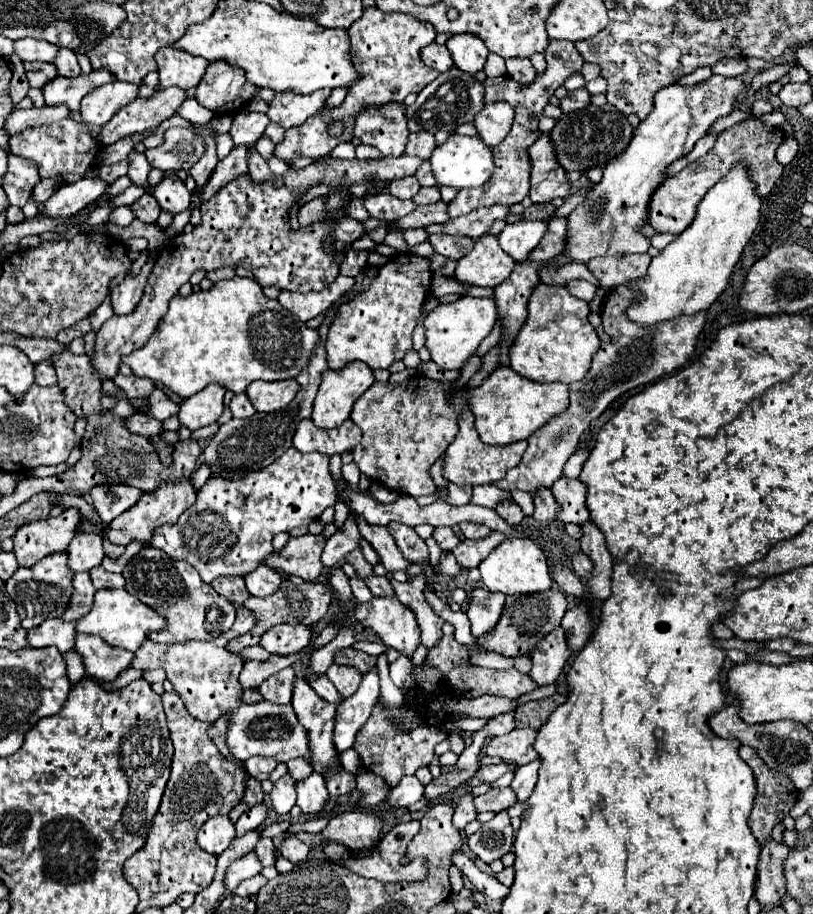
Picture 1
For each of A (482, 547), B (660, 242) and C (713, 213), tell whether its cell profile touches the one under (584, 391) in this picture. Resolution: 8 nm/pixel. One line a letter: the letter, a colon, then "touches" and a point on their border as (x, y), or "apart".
A: apart
B: apart
C: touches (660, 321)

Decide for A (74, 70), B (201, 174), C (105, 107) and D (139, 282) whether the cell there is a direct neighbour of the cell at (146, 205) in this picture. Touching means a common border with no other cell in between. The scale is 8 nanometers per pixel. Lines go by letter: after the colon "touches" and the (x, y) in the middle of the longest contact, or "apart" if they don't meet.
A: apart
B: apart
C: apart
D: apart

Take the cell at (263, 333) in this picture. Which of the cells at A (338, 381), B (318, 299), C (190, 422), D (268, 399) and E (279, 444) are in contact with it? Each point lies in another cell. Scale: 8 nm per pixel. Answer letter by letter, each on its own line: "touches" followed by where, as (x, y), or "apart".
A: apart
B: touches (289, 311)
C: touches (205, 388)
D: touches (267, 381)
E: touches (312, 355)

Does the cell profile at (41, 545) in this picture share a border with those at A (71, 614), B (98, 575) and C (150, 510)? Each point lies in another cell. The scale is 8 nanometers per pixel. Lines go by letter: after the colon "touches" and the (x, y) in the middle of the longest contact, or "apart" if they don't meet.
A: apart
B: apart
C: touches (76, 508)

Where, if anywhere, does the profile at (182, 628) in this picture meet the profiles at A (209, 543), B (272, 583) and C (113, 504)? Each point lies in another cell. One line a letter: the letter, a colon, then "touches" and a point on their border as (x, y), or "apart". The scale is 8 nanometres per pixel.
A: touches (181, 560)
B: apart
C: apart

